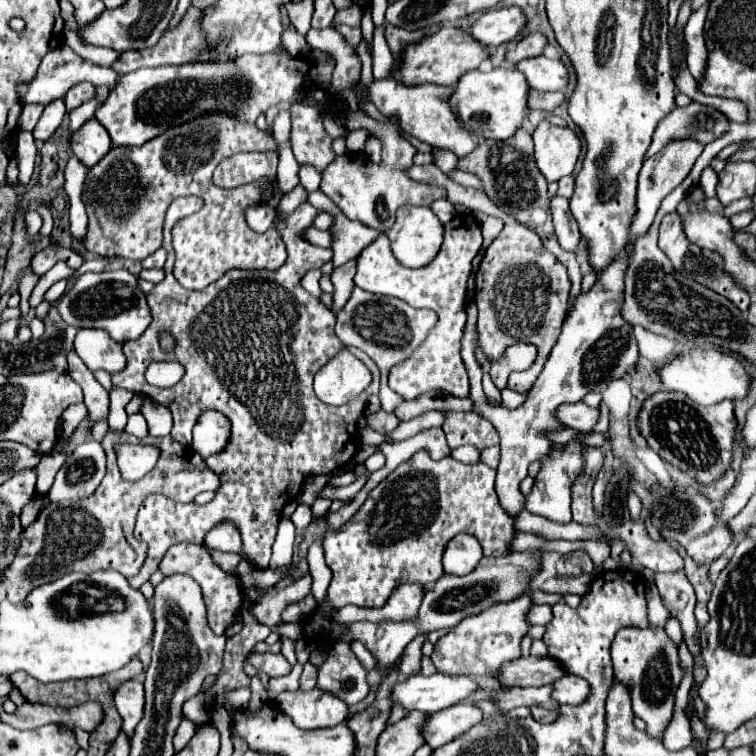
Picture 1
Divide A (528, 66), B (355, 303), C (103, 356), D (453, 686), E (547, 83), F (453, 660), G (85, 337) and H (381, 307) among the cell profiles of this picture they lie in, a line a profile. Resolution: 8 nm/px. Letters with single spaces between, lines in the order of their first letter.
A E
B H
C G
D
F

